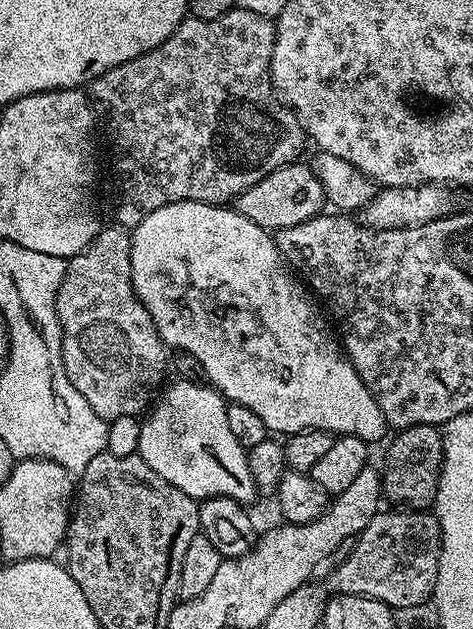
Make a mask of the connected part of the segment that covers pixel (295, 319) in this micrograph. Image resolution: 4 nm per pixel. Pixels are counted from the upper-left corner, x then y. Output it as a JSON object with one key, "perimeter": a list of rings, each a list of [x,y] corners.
{"perimeter":[[[178,201],[162,209],[154,209],[154,213],[150,213],[139,225],[131,228],[130,234],[132,237],[132,289],[136,294],[136,300],[146,309],[165,348],[196,358],[202,365],[207,382],[215,387],[228,403],[246,405],[246,409],[258,413],[258,417],[262,417],[262,421],[272,433],[280,433],[276,431],[284,431],[283,433],[331,431],[336,437],[353,435],[369,445],[375,445],[383,437],[384,431],[389,430],[388,422],[382,417],[382,409],[378,409],[370,389],[366,389],[366,385],[360,380],[356,370],[341,354],[341,344],[329,320],[322,314],[317,300],[310,294],[309,288],[294,274],[276,247],[275,238],[264,228],[254,225],[254,221],[242,217],[239,211],[228,205]]]}

